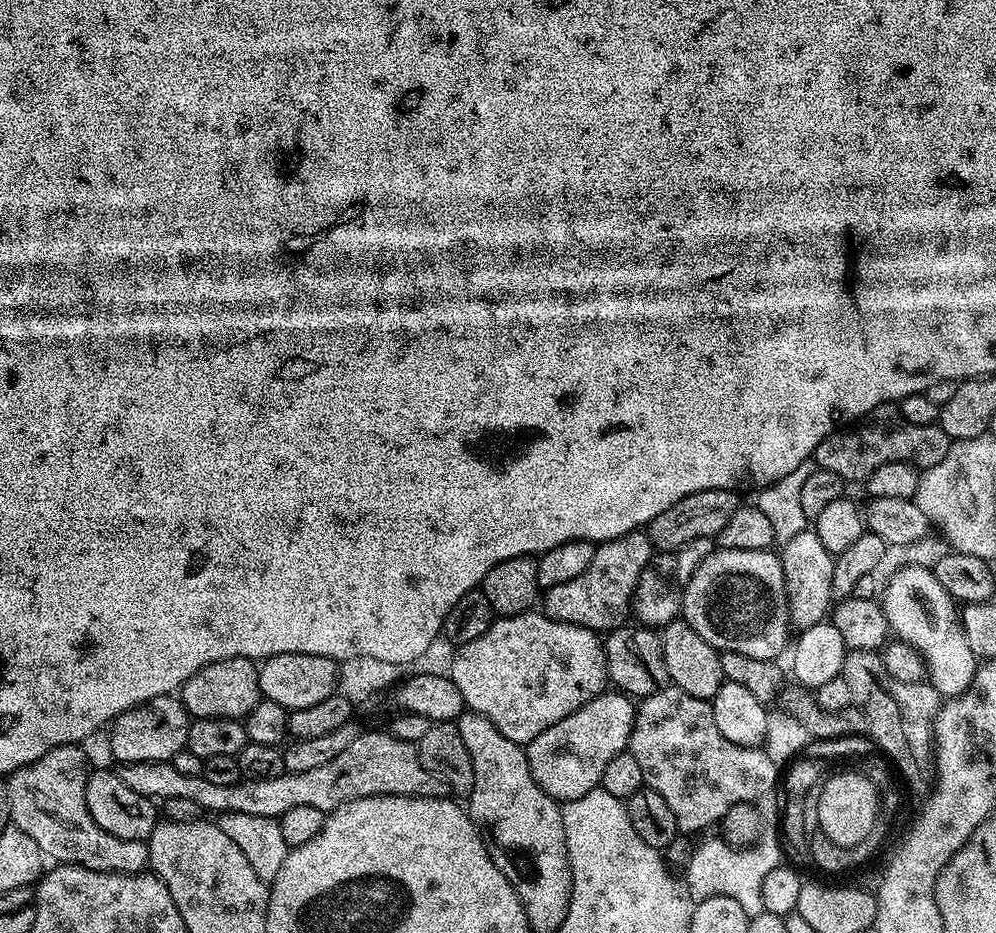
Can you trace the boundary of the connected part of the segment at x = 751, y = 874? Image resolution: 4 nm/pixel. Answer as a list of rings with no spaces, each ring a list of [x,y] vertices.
[[[761,835],[753,844],[746,847],[733,847],[723,837],[717,836],[692,851],[692,856],[684,866],[685,887],[693,903],[706,901],[707,898],[733,898],[745,910],[748,917],[757,916],[764,911],[762,906],[762,883],[767,874],[783,861],[782,844],[776,837]]]

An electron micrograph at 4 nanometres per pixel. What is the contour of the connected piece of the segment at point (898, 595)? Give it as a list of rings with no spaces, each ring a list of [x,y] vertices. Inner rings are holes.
[[[916,564],[910,565],[909,568],[900,568],[897,572],[893,571],[884,587],[882,607],[891,635],[912,646],[924,660],[927,683],[931,684],[934,690],[938,690],[942,698],[961,696],[974,678],[978,657],[972,652],[967,634],[964,633],[961,609],[957,601],[953,600],[950,594],[946,594],[946,590],[942,590],[942,582],[938,582],[935,571],[931,567],[919,568]]]

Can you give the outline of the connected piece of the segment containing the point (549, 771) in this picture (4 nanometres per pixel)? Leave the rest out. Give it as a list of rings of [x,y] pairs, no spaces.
[[[605,690],[562,722],[554,722],[526,745],[534,782],[557,802],[582,798],[582,794],[598,787],[610,758],[627,749],[635,717],[636,704],[625,693]]]

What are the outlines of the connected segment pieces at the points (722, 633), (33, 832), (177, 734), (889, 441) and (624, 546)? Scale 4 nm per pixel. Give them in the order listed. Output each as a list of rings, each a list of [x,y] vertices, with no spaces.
[[[717,547],[694,570],[690,582],[684,587],[682,619],[710,646],[720,652],[746,654],[750,658],[776,660],[779,652],[789,647],[790,621],[788,595],[780,557],[772,550],[730,550]]]
[[[74,744],[58,746],[7,777],[11,823],[22,830],[22,834],[30,834],[49,861],[77,864],[95,872],[145,871],[149,867],[145,841],[114,838],[114,834],[102,830],[102,826],[90,818],[86,806],[90,765],[82,749]]]
[[[169,694],[147,700],[137,708],[126,710],[112,721],[110,725],[112,733],[108,736],[112,756],[120,764],[150,762],[151,760],[171,762],[174,754],[185,751],[189,723],[188,711],[175,695]]]
[[[895,403],[879,404],[872,412],[866,413],[865,416],[859,417],[847,426],[833,430],[829,436],[822,438],[822,442],[818,442],[816,447],[814,459],[817,468],[830,470],[830,474],[838,474],[838,478],[842,478],[845,482],[852,482],[852,480],[863,482],[868,479],[868,476],[874,474],[874,470],[877,470],[878,466],[887,463],[907,461],[920,470],[938,466],[938,462],[942,462],[942,458],[946,458],[953,443],[952,437],[946,434],[946,430],[940,428],[939,423],[930,426],[914,426],[910,422],[906,422],[906,418],[902,418],[900,409]]]
[[[644,530],[597,543],[590,566],[586,566],[578,578],[570,578],[570,582],[562,582],[562,586],[554,586],[543,593],[544,615],[563,624],[589,628],[597,634],[621,627],[625,623],[624,615],[630,612],[632,591],[644,567],[652,563],[653,555],[652,543]]]

